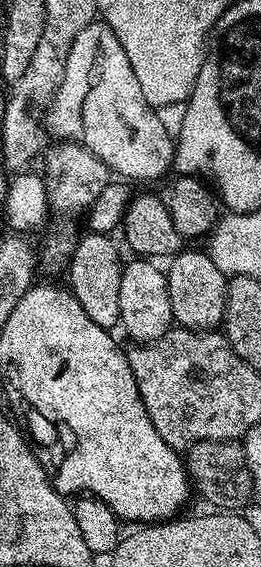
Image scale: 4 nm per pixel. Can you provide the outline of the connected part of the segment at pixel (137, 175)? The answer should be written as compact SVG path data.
M103 20L87 24L87 28L83 28L83 32L75 36L75 44L71 44L71 52L67 56L67 68L53 95L53 101L47 107L47 113L49 115L44 115L43 125L54 139L86 146L91 152L95 152L95 156L99 156L99 160L103 160L103 164L109 166L118 179L128 180L130 183L153 182L173 170L174 135L171 130L169 134L164 120L160 118L161 114L143 96L127 52L119 44L115 32L111 32L111 28Z

